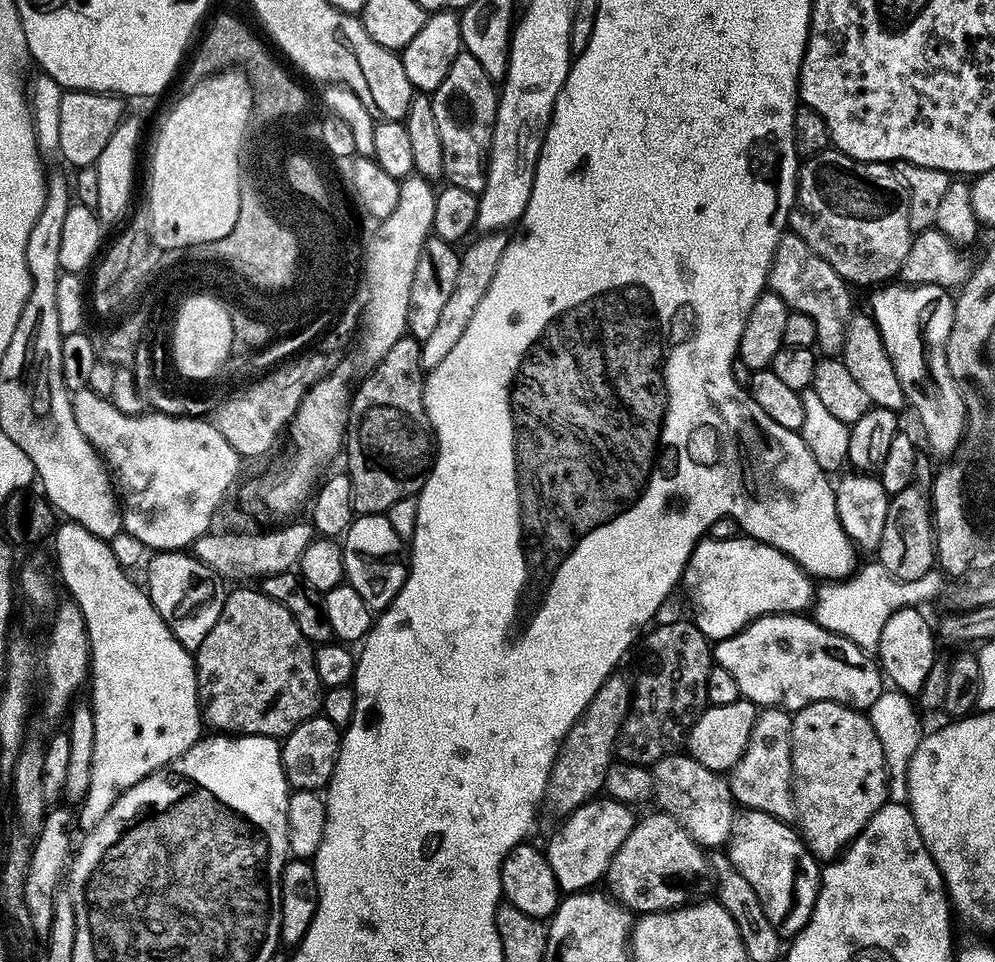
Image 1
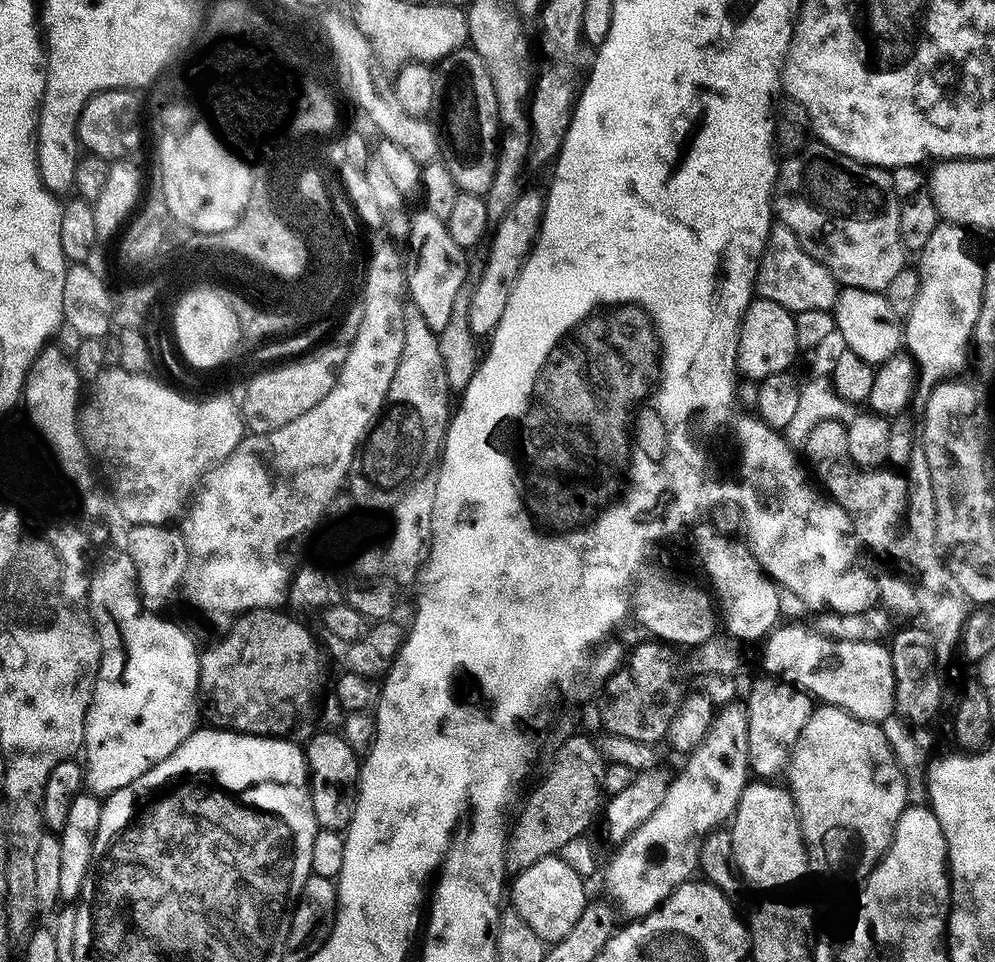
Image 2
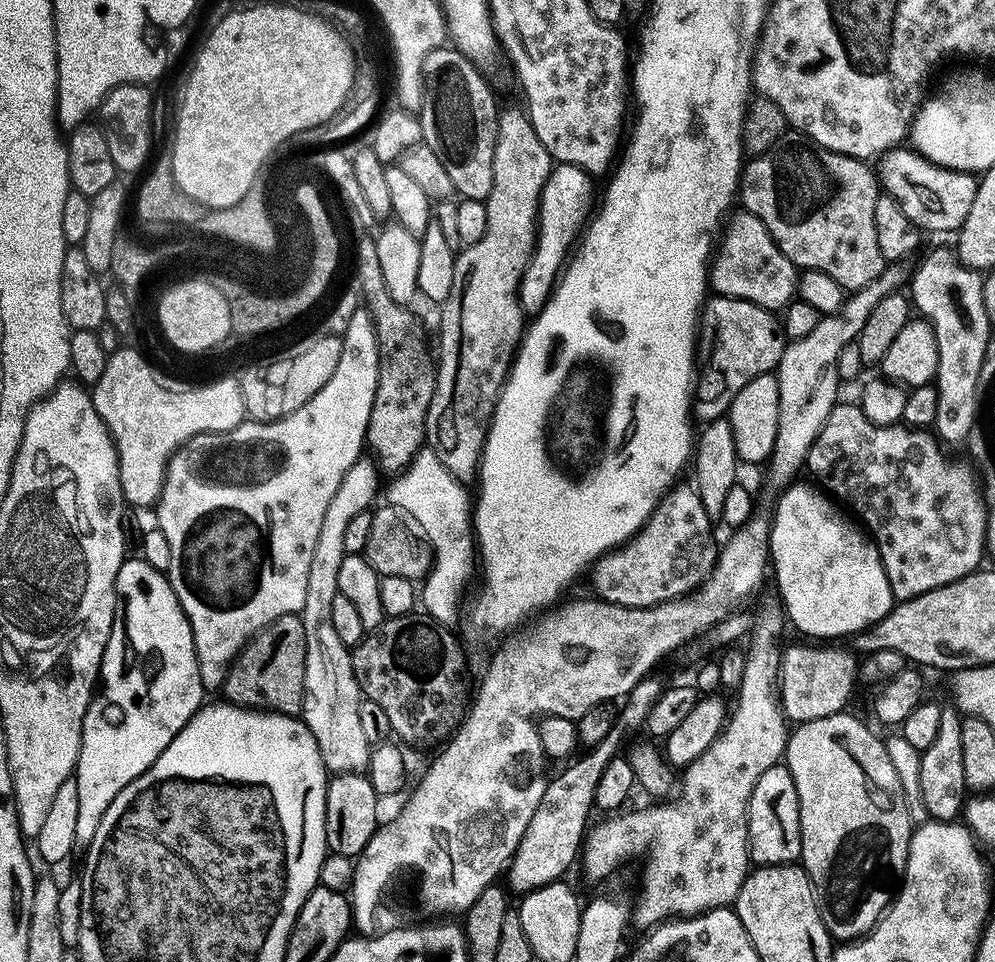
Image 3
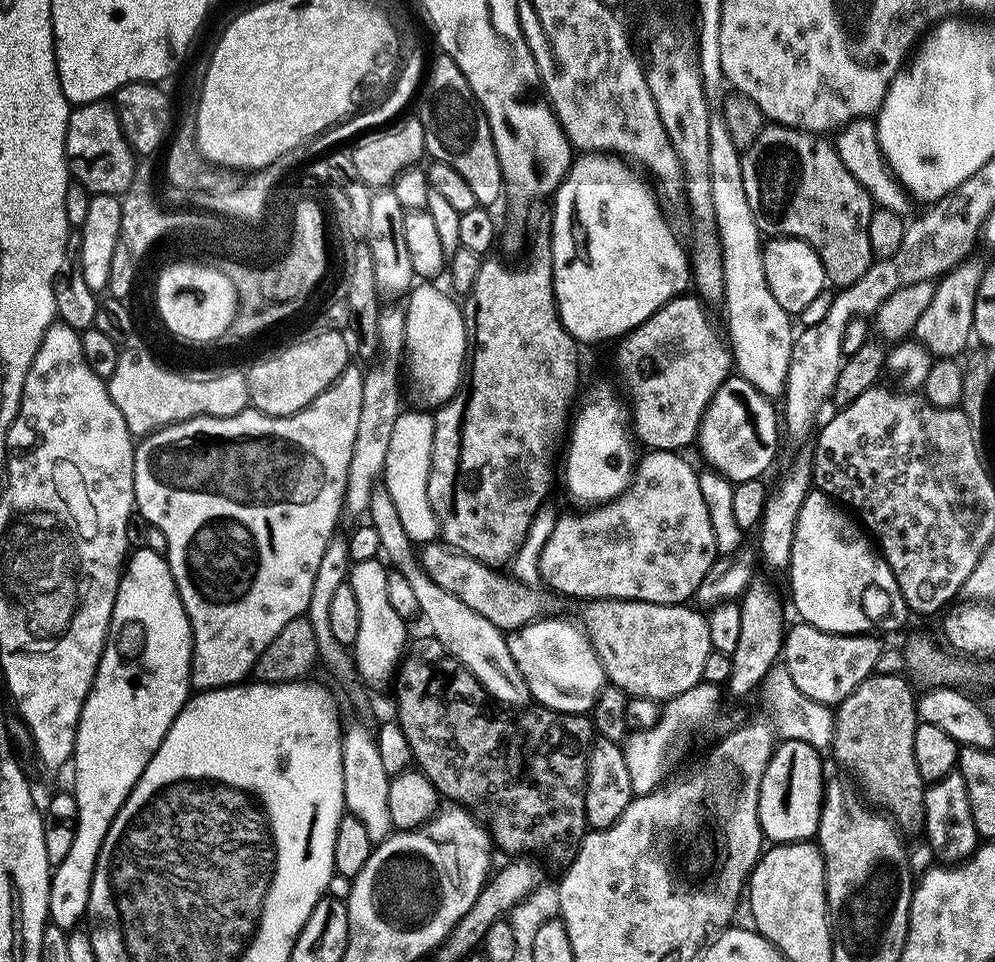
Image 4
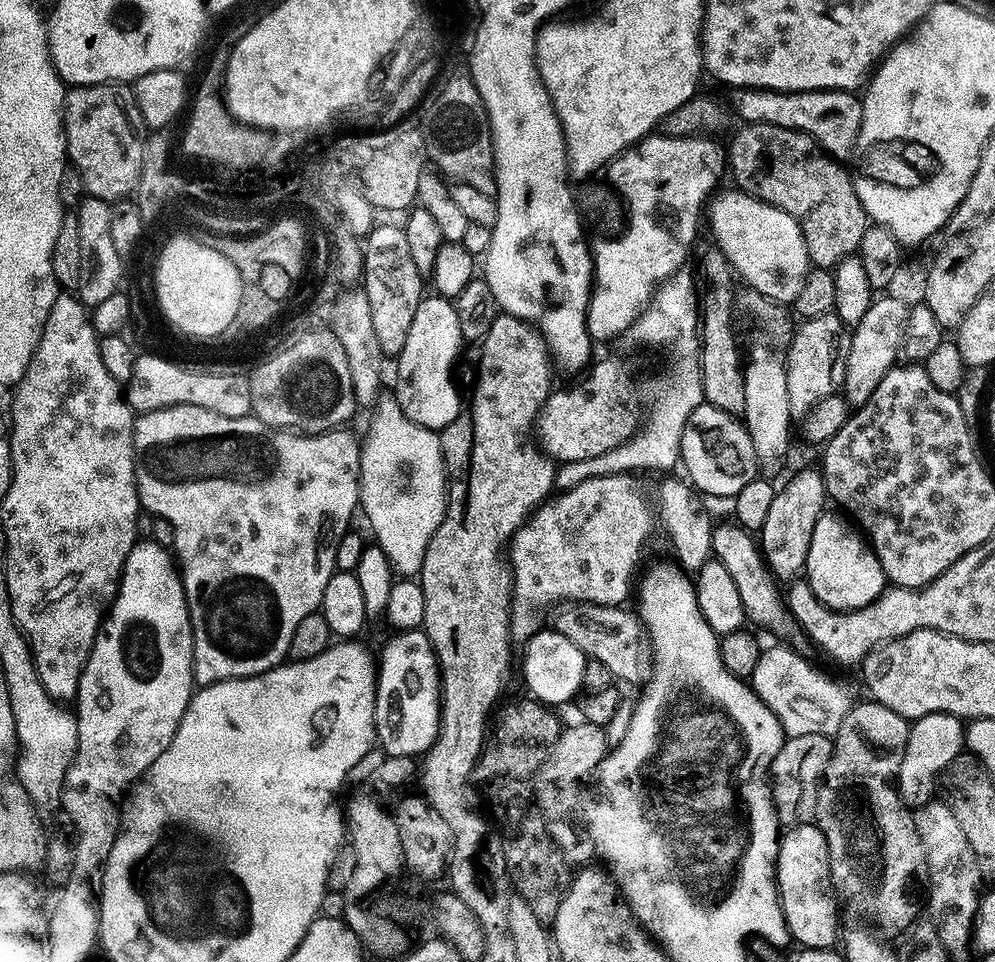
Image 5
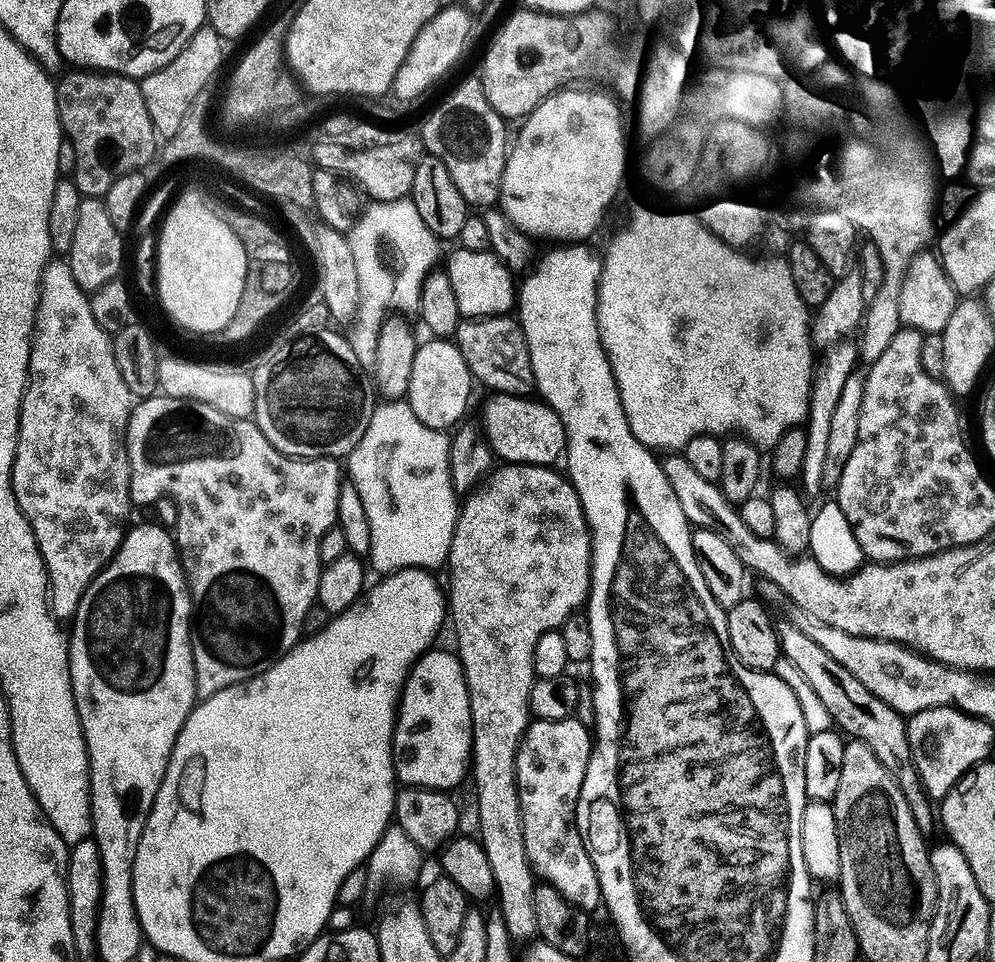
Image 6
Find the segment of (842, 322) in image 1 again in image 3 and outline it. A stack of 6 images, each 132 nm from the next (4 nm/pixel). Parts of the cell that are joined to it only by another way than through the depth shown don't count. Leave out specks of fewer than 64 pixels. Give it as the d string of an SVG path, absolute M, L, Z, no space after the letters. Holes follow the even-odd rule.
M741 211L739 215L731 217L730 223L723 233L722 243L718 248L718 255L710 268L711 287L719 295L757 304L768 312L783 313L797 299L801 281L798 269L790 262L790 258L786 258L786 254L782 254L782 250L774 242L770 230L765 224L748 212Z

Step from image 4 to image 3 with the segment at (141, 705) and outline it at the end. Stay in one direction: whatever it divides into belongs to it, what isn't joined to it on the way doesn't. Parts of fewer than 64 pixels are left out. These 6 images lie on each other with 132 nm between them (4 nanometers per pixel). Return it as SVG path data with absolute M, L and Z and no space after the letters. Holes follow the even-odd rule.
M125 559L116 583L116 621L104 655L102 687L86 714L84 745L74 777L84 799L77 845L94 842L100 825L97 818L126 786L142 778L162 758L174 738L205 707L204 696L194 630L174 586L163 571L145 559Z

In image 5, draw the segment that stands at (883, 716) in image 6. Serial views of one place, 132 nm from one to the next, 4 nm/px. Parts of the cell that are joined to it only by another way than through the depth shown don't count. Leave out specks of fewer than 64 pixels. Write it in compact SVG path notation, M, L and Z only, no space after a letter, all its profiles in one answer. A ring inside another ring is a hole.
M735 522L717 523L712 533L712 555L716 562L726 568L730 577L734 578L734 583L738 586L739 597L742 598L745 607L745 614L752 624L754 622L760 628L769 628L777 636L776 640L780 642L792 642L790 640L796 635L798 637L801 635L802 629L797 624L792 611L788 609L781 592L779 594L779 585L769 571L757 537L753 533L741 528Z

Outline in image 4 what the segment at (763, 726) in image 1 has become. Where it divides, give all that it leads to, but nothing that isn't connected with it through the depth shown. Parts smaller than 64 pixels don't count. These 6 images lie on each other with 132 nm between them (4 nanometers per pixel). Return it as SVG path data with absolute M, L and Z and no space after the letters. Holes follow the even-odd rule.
M803 622L797 625L797 628L787 629L782 664L806 698L827 706L839 706L858 690L858 686L862 686L862 682L877 675L880 644L875 635L835 636Z

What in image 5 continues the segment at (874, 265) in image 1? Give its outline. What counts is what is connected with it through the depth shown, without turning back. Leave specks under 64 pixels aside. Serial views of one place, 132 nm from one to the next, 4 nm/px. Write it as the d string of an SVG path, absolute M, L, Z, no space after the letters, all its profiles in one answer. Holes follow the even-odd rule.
M745 123L743 127L730 143L730 176L736 179L735 187L796 219L805 235L809 258L815 267L835 270L843 260L857 255L870 221L856 193L856 181L851 175L848 177L844 169L847 167L841 161L833 160L814 138L801 132L769 124Z

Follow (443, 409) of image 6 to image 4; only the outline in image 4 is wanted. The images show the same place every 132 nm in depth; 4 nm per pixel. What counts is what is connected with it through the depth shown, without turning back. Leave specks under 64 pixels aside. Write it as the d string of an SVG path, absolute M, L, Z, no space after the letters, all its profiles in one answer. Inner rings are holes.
M422 282L415 285L406 300L406 352L404 370L406 380L410 382L410 392L426 408L441 408L456 397L460 391L466 372L466 363L470 352L470 341L465 326L461 305L449 293L441 292L439 285Z

